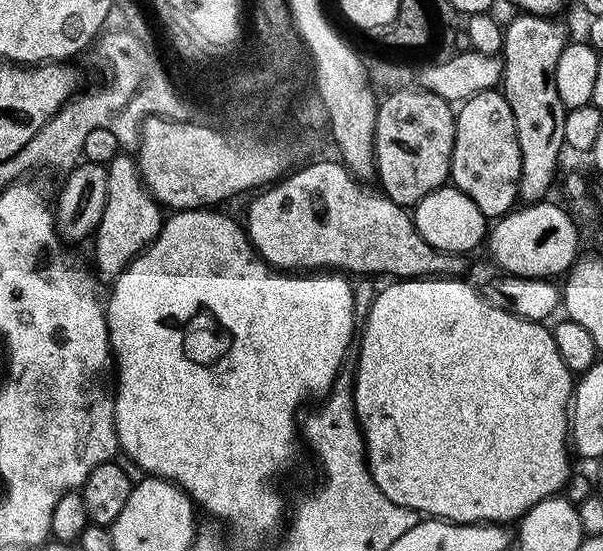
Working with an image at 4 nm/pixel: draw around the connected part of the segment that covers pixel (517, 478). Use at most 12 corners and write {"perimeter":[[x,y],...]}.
{"perimeter":[[391,280],[355,412],[394,505],[514,523],[571,474],[544,323]]}

